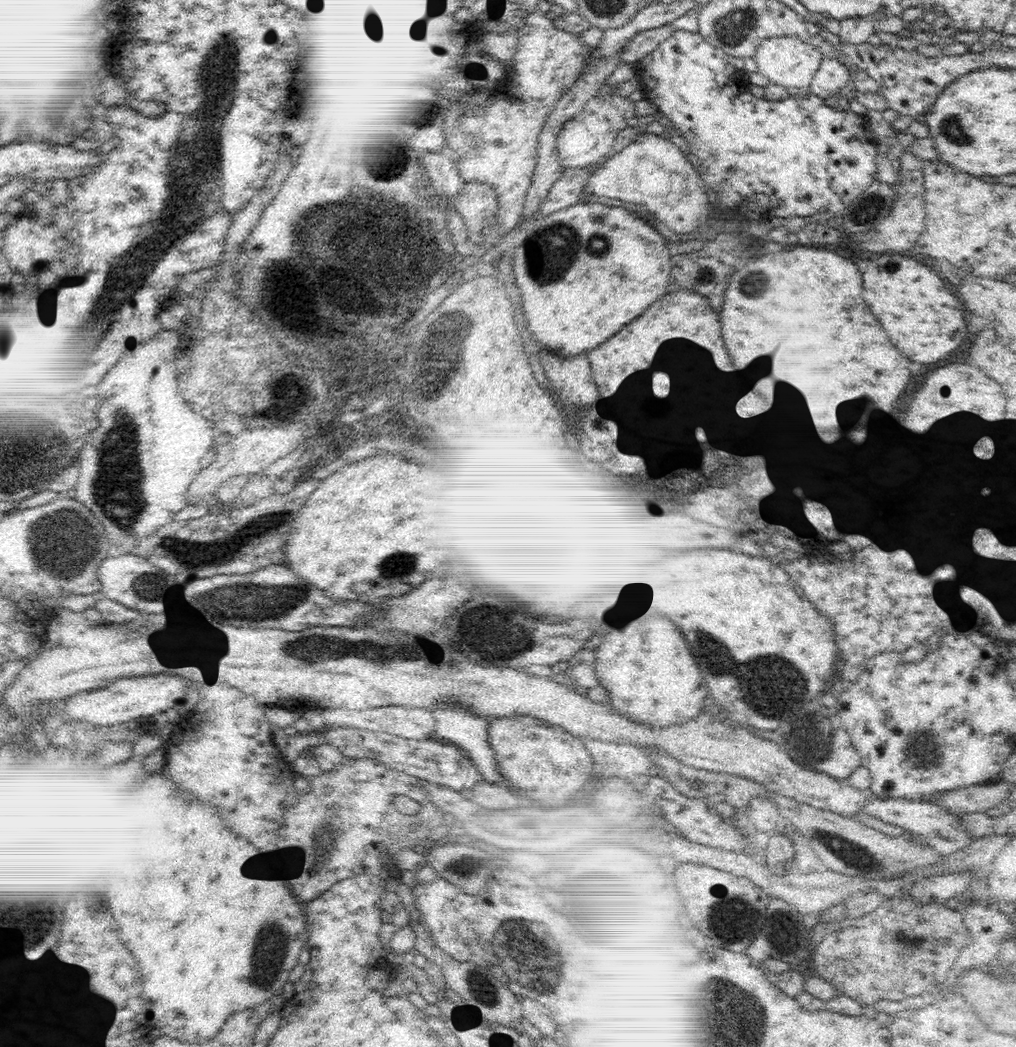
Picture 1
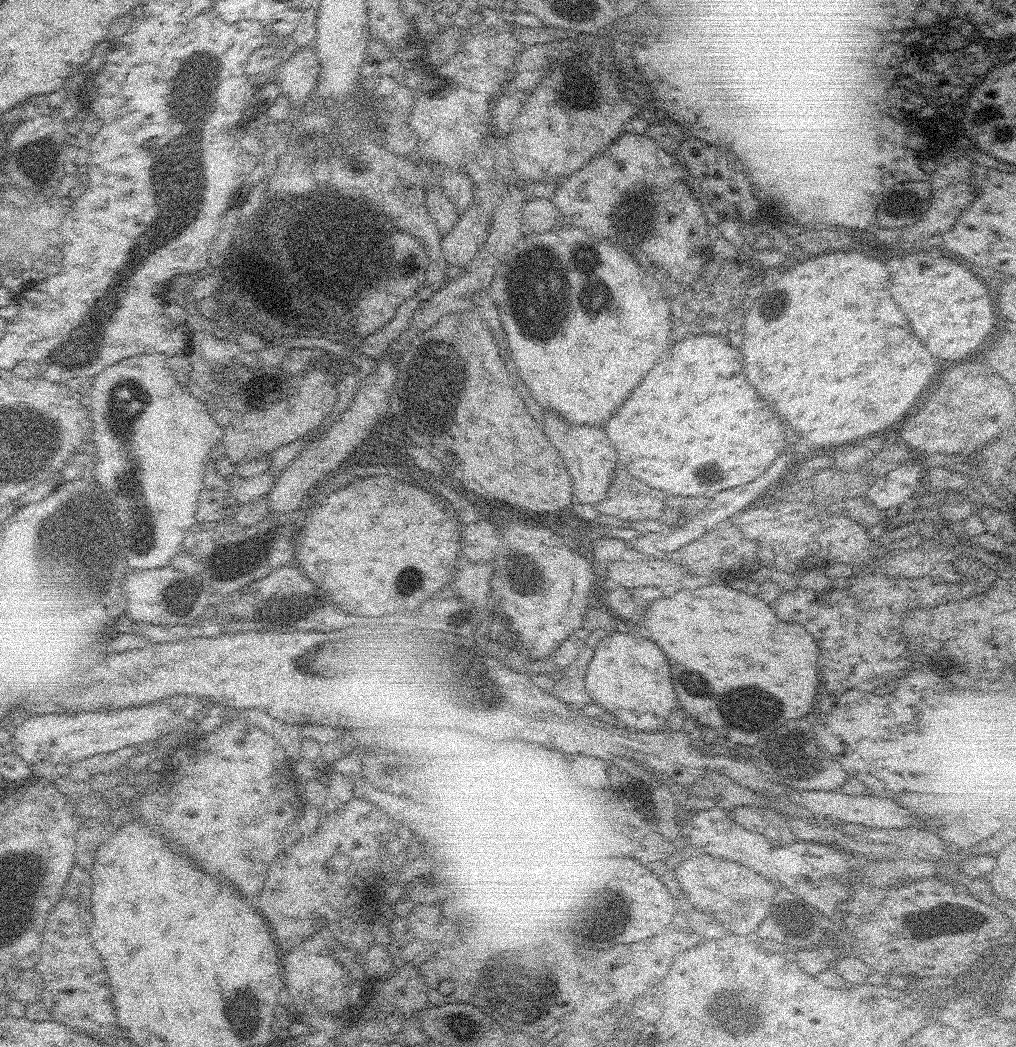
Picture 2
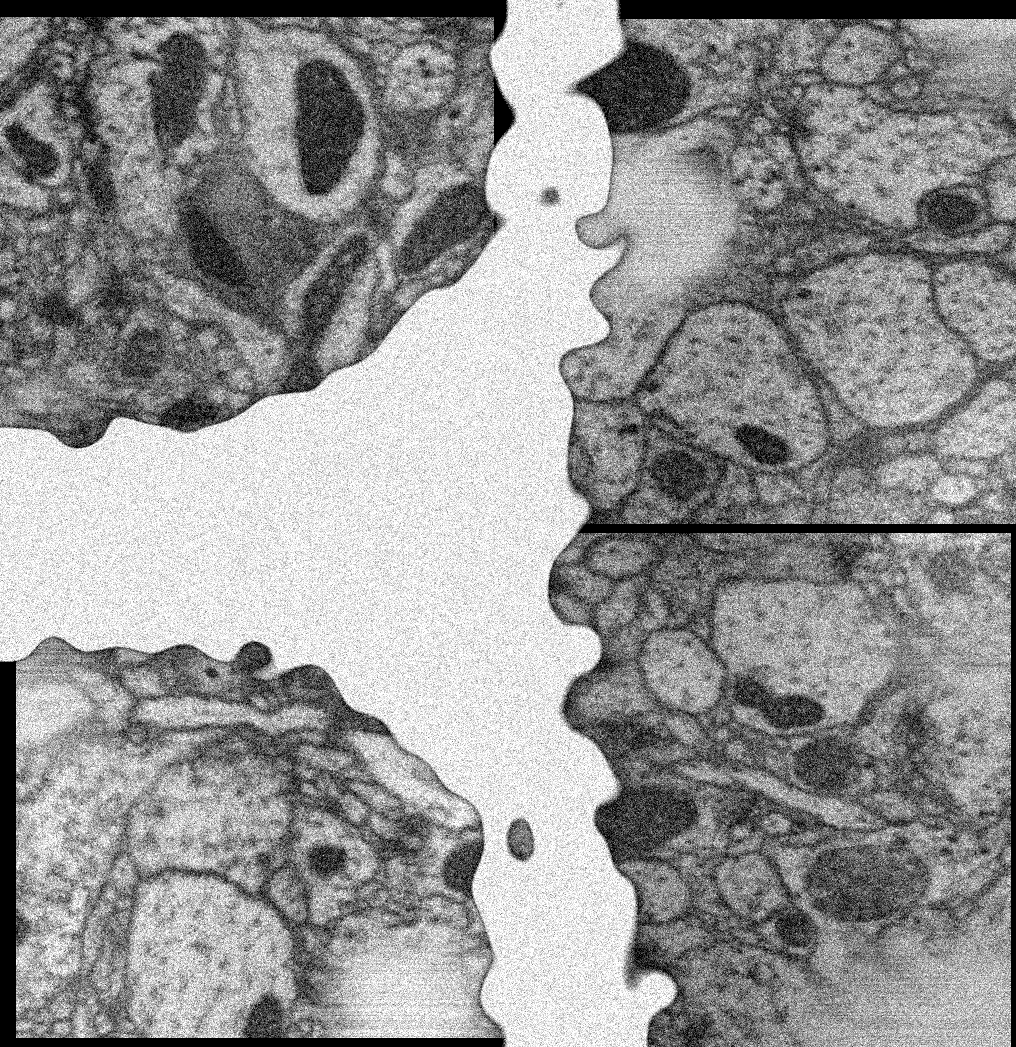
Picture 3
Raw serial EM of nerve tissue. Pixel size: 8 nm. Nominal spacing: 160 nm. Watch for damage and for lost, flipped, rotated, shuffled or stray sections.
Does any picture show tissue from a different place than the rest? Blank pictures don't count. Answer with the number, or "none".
none

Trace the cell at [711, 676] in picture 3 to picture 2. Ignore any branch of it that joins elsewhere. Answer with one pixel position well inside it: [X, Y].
[629, 678]

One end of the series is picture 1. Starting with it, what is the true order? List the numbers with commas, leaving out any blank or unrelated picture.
1, 2, 3

